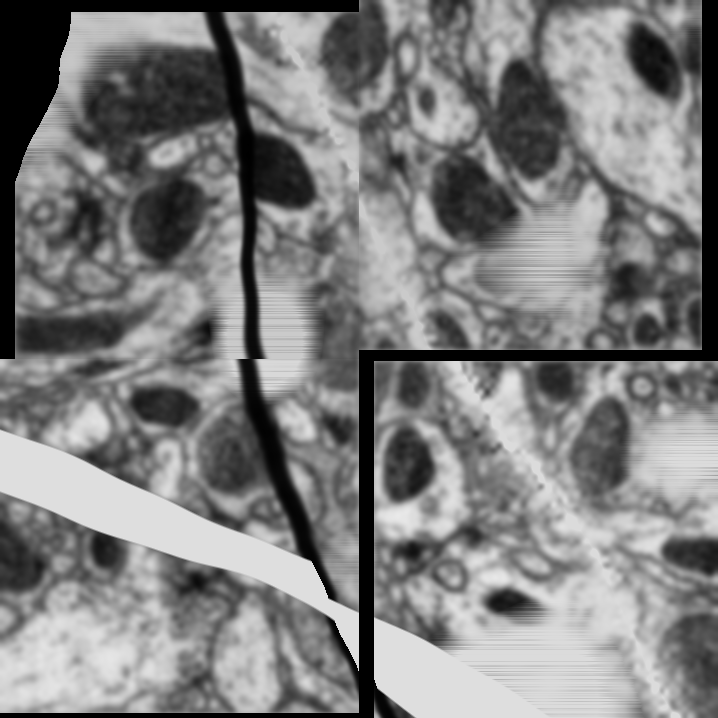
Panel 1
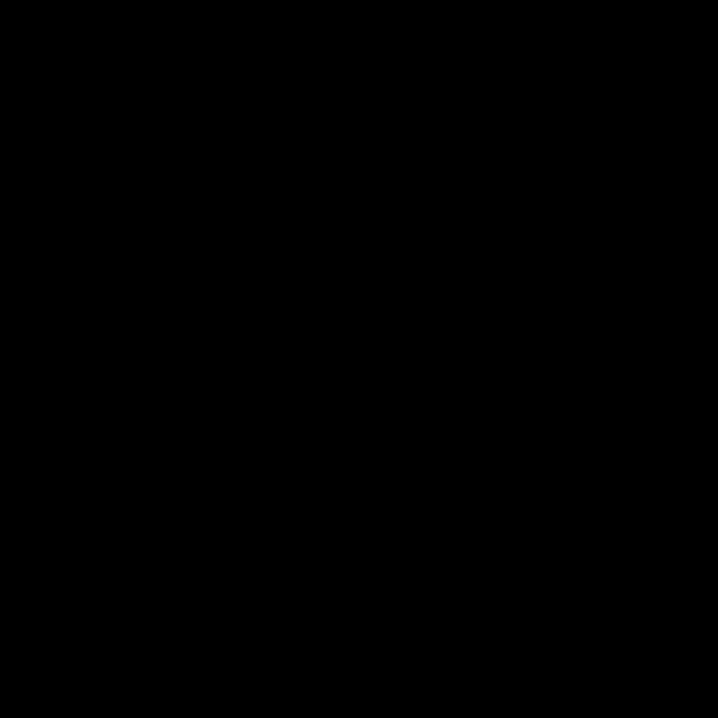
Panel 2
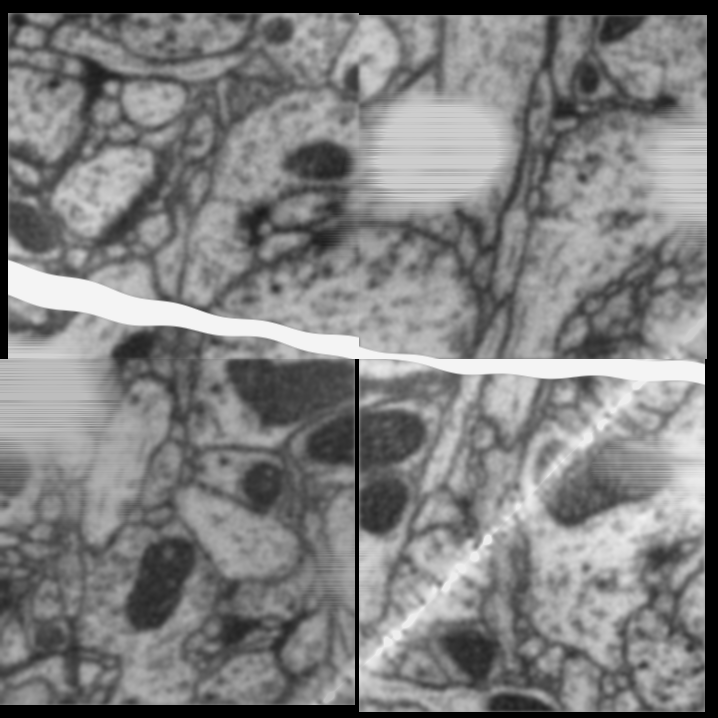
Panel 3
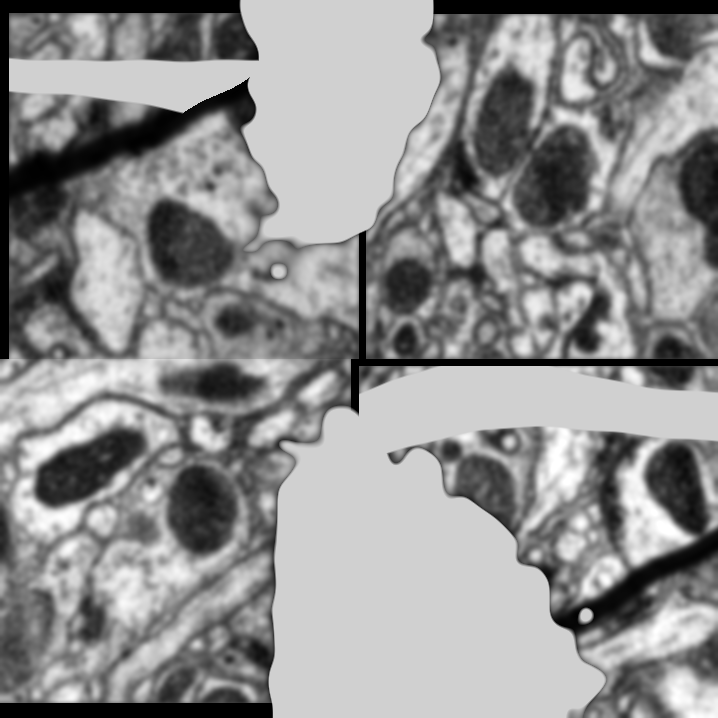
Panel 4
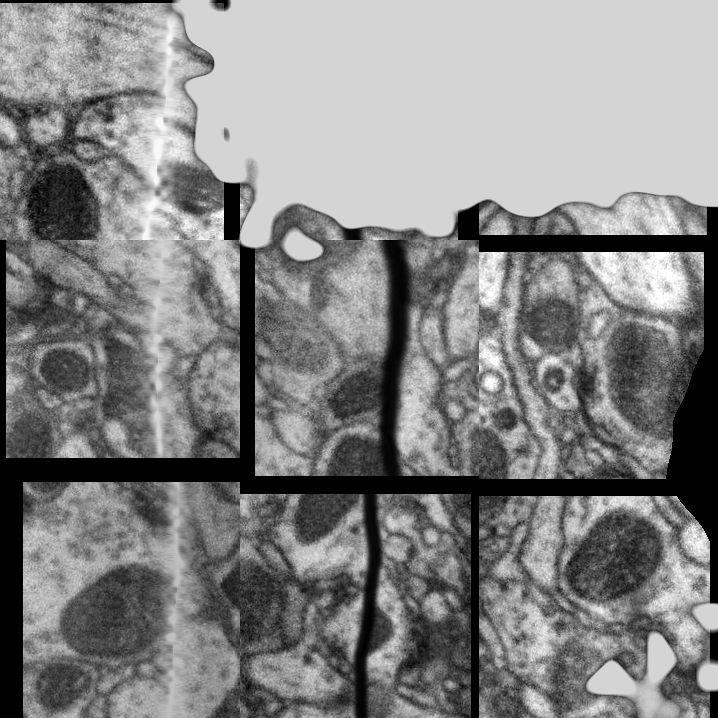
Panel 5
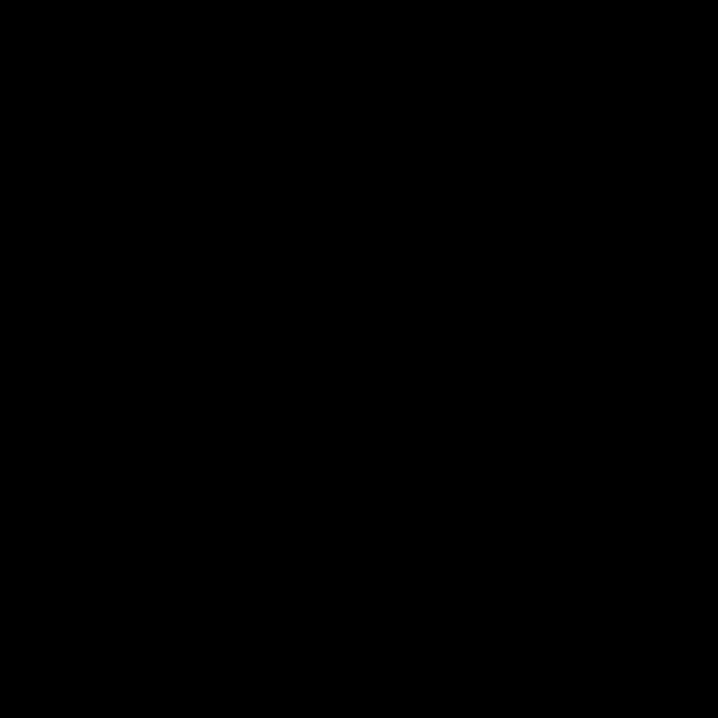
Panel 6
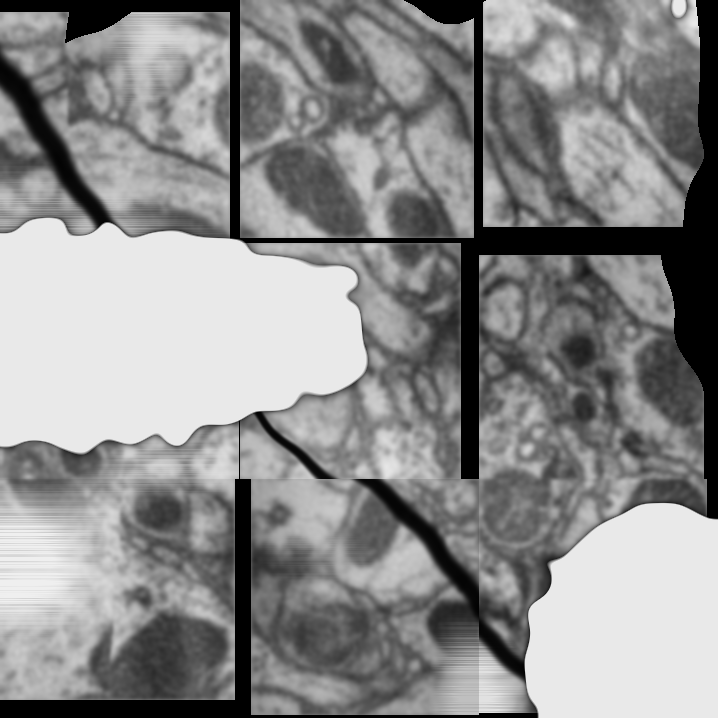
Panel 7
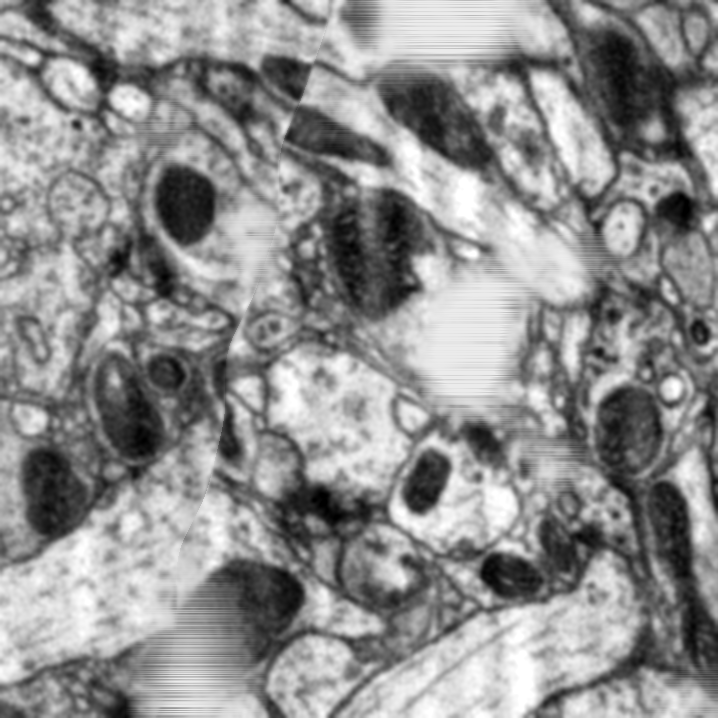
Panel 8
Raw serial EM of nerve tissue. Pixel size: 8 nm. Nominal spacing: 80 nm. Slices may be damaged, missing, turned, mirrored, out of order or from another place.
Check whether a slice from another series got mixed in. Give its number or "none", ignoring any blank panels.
3

